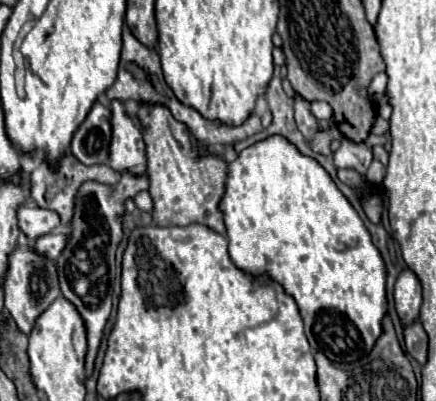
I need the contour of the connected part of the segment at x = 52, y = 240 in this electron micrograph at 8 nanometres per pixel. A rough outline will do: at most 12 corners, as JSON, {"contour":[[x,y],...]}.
{"contour":[[43,235],[31,249],[55,261],[63,251],[65,235]]}

